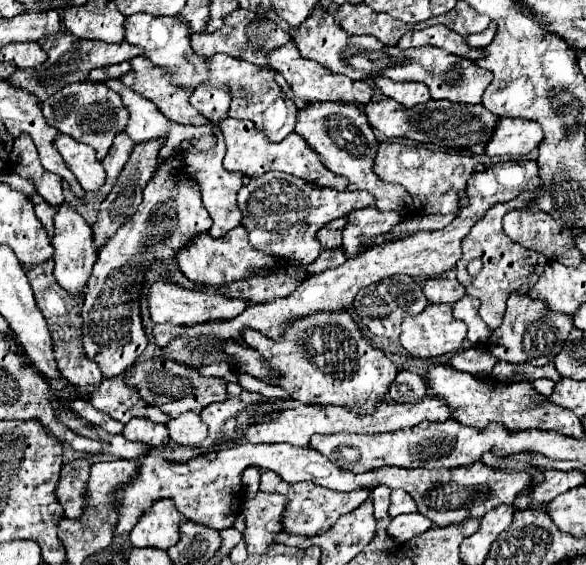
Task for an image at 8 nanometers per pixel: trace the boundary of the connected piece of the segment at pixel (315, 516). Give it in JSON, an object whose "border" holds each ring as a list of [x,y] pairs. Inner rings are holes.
{"border":[[[263,472],[261,474],[261,490],[271,492],[271,494],[285,494],[289,498],[289,508],[285,508],[285,516],[281,516],[283,522],[283,532],[289,534],[301,534],[301,536],[315,536],[325,530],[329,530],[343,514],[355,510],[357,506],[371,497],[369,488],[360,488],[353,492],[333,492],[327,488],[321,488],[317,484],[289,484],[281,480],[275,472]]]}

